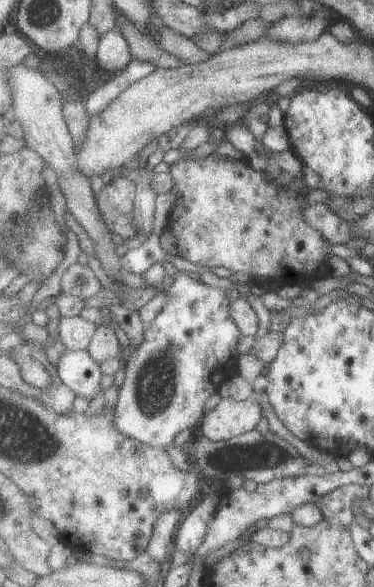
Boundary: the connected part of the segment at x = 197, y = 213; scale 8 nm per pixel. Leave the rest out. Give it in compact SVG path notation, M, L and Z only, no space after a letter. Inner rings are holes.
M215 153L205 158L180 159L173 163L170 173L176 181L171 192L177 196L177 201L168 215L165 229L171 229L171 235L179 244L175 251L177 259L188 268L200 263L206 270L227 267L250 276L251 271L259 271L253 277L264 277L274 284L279 281L304 284L329 276L332 271L329 263L334 256L329 253L332 243L305 217L310 203L301 177L293 177L289 171L275 177L269 171L259 171L246 156L231 160Z

